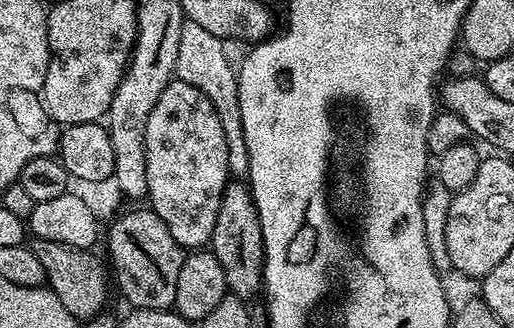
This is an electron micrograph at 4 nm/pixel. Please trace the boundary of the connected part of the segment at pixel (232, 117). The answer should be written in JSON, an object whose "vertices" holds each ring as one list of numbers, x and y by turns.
{"vertices":[[186,19,181,28,181,46,177,46,177,66,175,67,176,77,184,80,187,84,197,86,209,102,213,102,213,110,217,110,217,118,221,118,221,130,225,130,225,146,229,150,229,169,236,177,246,177,249,166,249,150,245,150,245,130,241,126,241,102,239,101,239,78,236,69,231,68,231,60,227,57,227,52,223,49,224,41,215,34,210,34,209,30,202,29,201,26,192,20]]}

